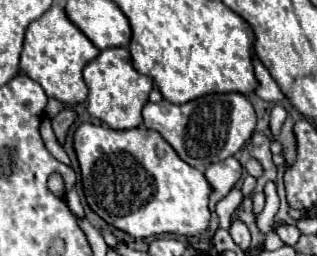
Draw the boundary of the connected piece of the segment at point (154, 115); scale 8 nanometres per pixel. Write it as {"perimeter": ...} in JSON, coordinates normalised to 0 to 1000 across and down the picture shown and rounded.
{"perimeter":[[[662,363],[593,395],[580,410],[549,410],[524,387],[505,402],[467,402],[448,434],[454,488],[505,520],[574,629],[644,668],[656,645],[738,605],[789,543],[808,449],[776,371],[763,363]]]}

